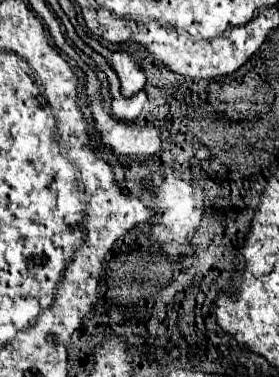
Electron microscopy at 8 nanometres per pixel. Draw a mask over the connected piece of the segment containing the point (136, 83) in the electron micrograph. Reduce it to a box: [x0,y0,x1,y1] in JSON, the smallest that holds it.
[109,49,145,97]

